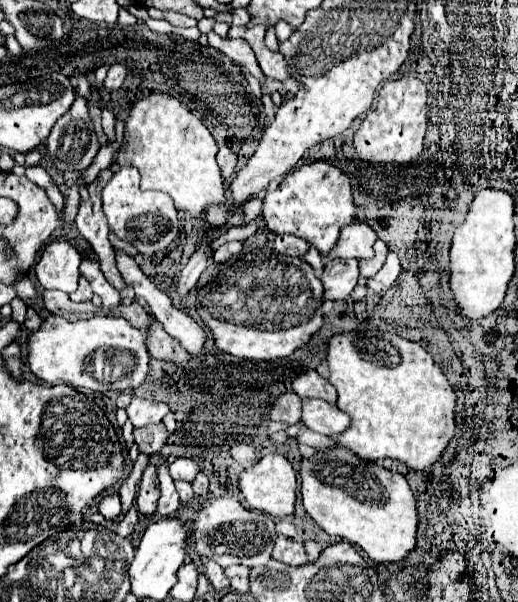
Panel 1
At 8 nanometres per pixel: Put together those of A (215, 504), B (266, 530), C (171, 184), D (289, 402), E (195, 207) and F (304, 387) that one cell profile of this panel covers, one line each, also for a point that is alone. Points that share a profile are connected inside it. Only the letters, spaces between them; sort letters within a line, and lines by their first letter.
A B
C E
D
F

